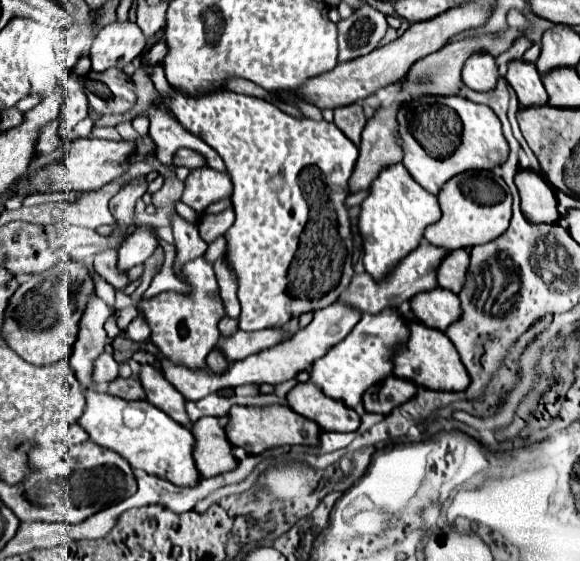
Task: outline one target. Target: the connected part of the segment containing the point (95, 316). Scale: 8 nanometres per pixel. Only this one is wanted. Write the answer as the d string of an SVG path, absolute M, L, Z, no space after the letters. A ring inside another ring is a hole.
M91 295L83 311L83 319L79 321L79 335L77 335L77 343L73 347L69 361L83 387L91 387L93 383L91 381L93 361L105 349L107 333L103 325L111 317L111 313L113 313L111 307L103 299L99 299L97 295Z

